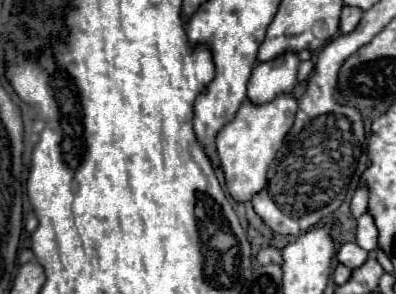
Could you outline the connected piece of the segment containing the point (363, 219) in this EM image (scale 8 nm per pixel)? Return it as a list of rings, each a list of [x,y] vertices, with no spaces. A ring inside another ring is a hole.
[[[364,211],[358,219],[358,233],[356,233],[356,243],[366,249],[372,251],[378,247],[378,229],[374,225],[374,219],[368,211]]]

